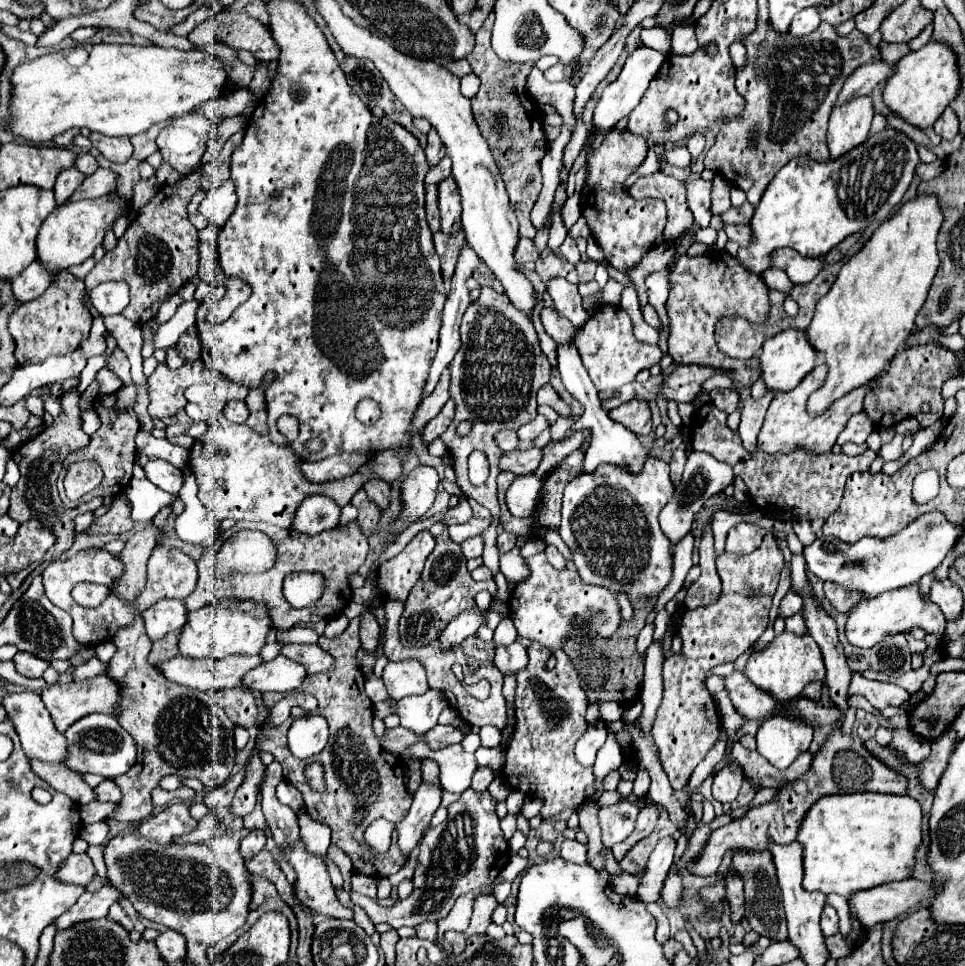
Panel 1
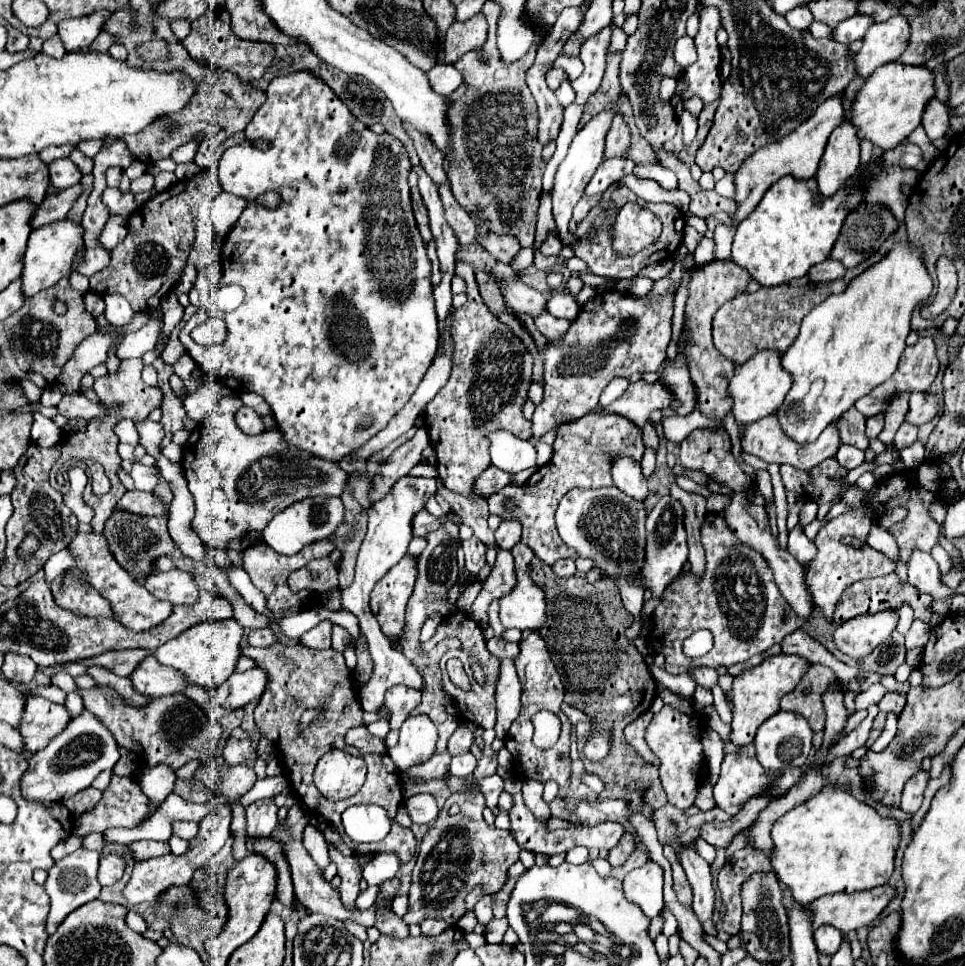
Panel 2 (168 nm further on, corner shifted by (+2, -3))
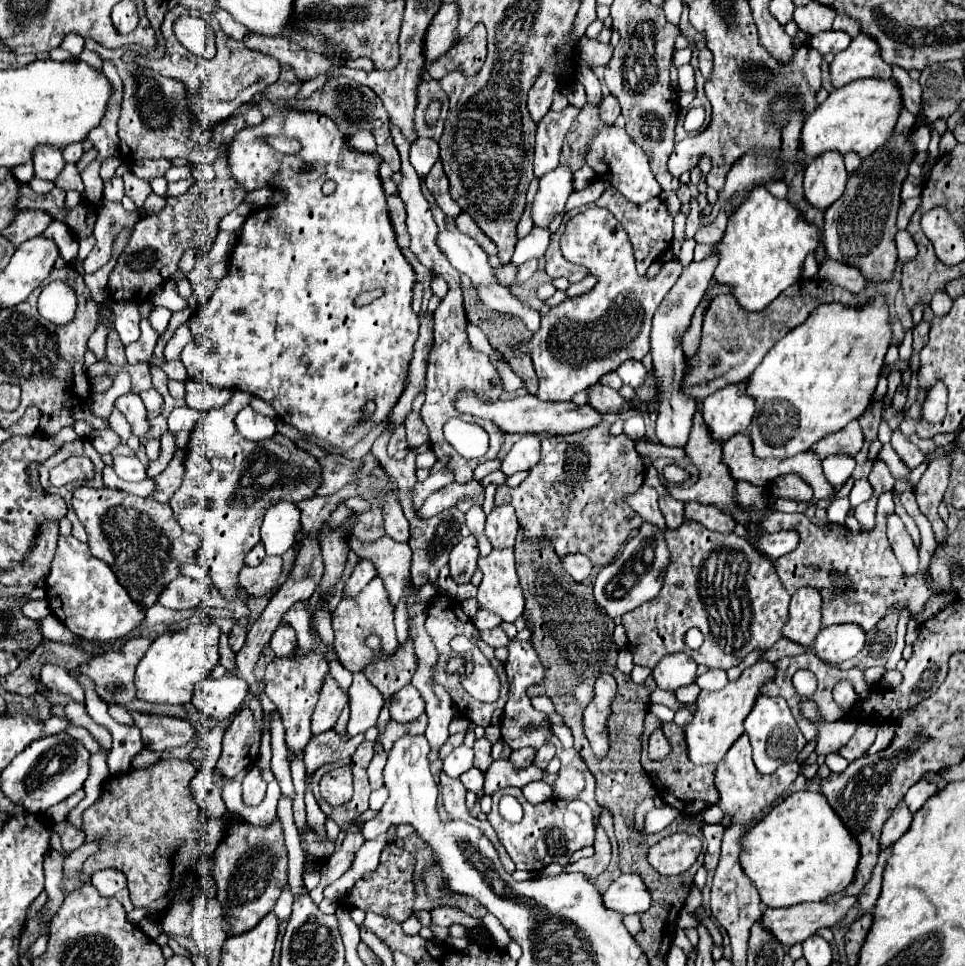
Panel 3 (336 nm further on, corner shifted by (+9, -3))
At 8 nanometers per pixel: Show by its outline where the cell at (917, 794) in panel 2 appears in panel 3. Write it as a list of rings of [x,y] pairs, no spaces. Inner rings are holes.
[[[898,803],[898,807],[892,811],[892,815],[888,817],[888,821],[884,823],[882,835],[880,835],[880,851],[884,851],[888,845],[896,843],[900,835],[906,833],[906,829],[912,823],[912,813],[908,811],[906,803]]]

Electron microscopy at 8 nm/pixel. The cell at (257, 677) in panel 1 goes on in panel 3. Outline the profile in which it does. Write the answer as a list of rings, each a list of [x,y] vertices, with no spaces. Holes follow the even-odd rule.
[[[224,675],[222,679],[204,679],[194,685],[192,705],[210,719],[226,721],[242,705],[248,693],[246,681]]]

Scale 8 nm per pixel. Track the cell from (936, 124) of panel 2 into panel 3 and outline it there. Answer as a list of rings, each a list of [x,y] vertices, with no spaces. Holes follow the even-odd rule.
[[[892,67],[892,79],[898,83],[898,87],[902,91],[902,103],[906,105],[906,109],[910,113],[918,115],[918,119],[922,119],[922,115],[920,115],[920,111],[922,111],[922,105],[920,105],[922,89],[920,89],[918,81],[912,81],[908,71],[902,67]]]

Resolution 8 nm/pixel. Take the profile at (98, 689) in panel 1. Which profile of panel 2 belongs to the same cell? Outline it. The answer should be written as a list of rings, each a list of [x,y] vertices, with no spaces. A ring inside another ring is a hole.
[[[27,697],[25,715],[19,727],[27,751],[41,751],[55,735],[59,735],[67,727],[69,721],[71,715],[65,705],[53,703],[43,697]]]

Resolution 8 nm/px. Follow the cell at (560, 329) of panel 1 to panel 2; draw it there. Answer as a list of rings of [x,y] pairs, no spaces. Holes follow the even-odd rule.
[[[497,277],[497,281],[507,285],[505,299],[507,299],[509,307],[513,307],[517,313],[537,317],[547,311],[547,297],[541,295],[539,291],[535,291],[533,287],[525,285],[523,281],[519,281],[517,277],[513,277],[513,279],[499,279]]]

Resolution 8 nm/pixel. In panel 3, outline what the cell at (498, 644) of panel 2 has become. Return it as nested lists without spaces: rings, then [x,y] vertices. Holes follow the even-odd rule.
[[[494,627],[494,629],[490,629],[490,631],[482,631],[480,635],[482,635],[482,639],[484,639],[490,647],[494,647],[494,649],[508,645],[508,637],[506,637],[506,633],[504,633],[502,627]]]

